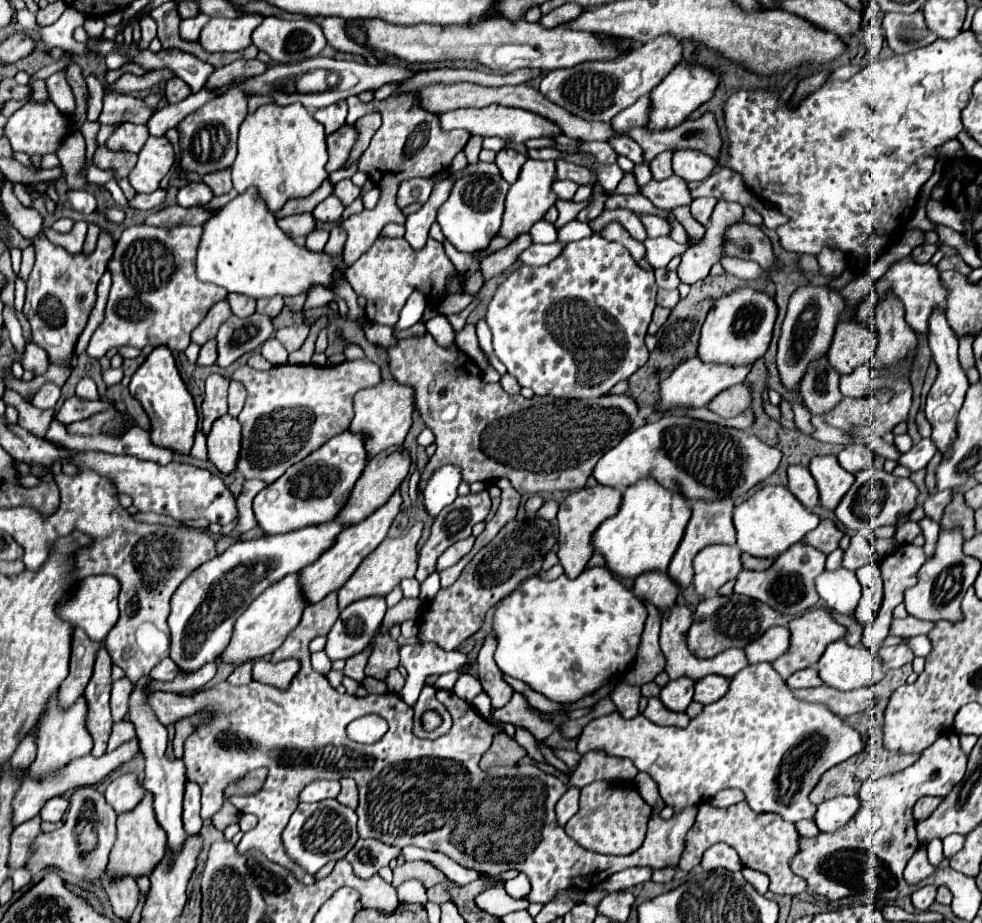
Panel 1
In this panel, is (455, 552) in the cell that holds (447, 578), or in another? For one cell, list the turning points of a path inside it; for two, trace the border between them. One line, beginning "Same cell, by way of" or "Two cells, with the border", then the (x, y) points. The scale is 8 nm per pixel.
Two cells, with the border (439, 572), (441, 572), (443, 569), (448, 569), (449, 567), (455, 566), (463, 557), (465, 557), (465, 555), (467, 555)

